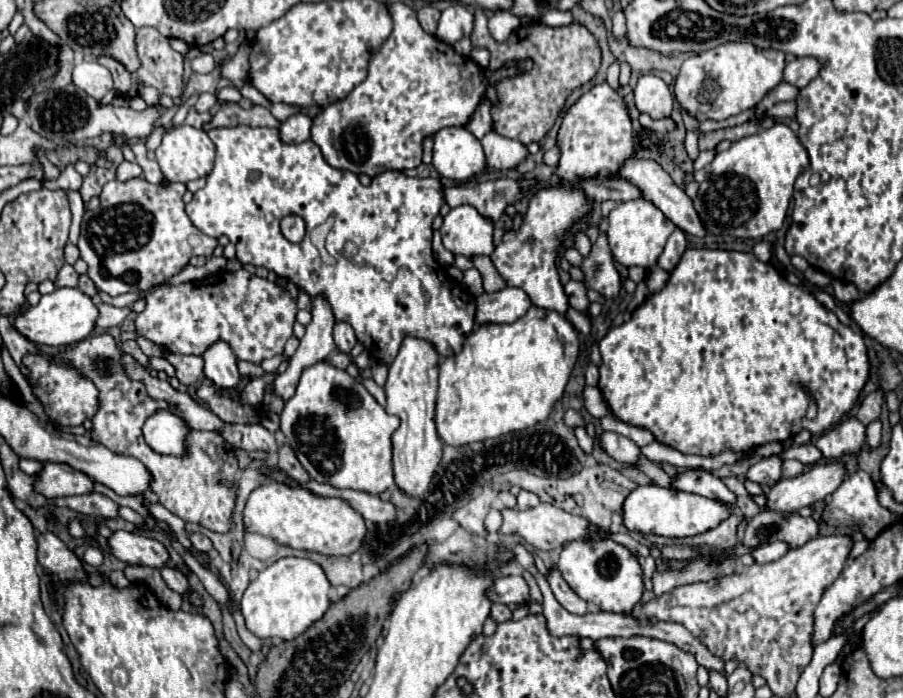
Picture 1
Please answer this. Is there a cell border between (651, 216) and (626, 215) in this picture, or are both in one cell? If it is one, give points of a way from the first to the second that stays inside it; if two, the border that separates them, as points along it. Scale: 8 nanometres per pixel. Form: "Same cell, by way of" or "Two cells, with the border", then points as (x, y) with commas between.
Same cell, by way of (639, 218)

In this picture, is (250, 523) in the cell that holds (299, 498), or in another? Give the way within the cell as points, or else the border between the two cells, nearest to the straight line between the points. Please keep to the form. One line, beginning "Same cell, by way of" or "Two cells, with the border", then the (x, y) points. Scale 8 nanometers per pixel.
Same cell, by way of (299, 494)

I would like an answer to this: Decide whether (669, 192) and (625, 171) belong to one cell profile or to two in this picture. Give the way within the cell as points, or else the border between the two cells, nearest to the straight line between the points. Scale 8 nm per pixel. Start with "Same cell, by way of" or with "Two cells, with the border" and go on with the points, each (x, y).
Same cell, by way of (669, 191)

